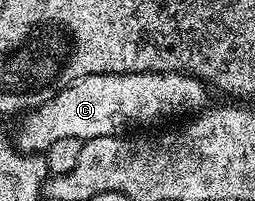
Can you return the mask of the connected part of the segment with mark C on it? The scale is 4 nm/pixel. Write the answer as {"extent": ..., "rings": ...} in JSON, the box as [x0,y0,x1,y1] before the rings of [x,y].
{"extent":[17,72,209,155],"rings":[[[161,72],[160,74],[98,74],[85,76],[64,88],[53,100],[24,113],[19,126],[17,146],[29,155],[42,155],[61,136],[81,139],[123,134],[130,126],[147,128],[150,122],[175,118],[186,110],[199,112],[208,105],[209,87],[192,74]]]}

